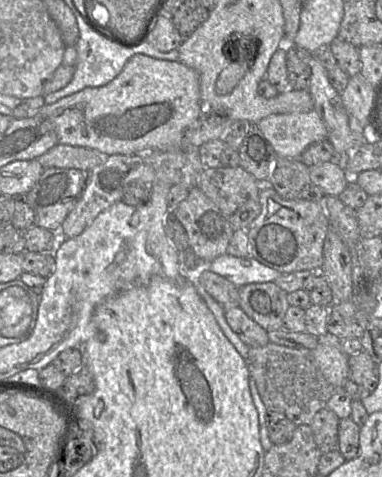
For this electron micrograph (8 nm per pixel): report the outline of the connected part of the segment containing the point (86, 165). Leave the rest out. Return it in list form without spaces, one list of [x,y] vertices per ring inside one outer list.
[[[57,144],[36,159],[44,169],[78,169],[86,173],[94,167],[103,164],[109,156],[111,155],[107,155],[95,149]]]

